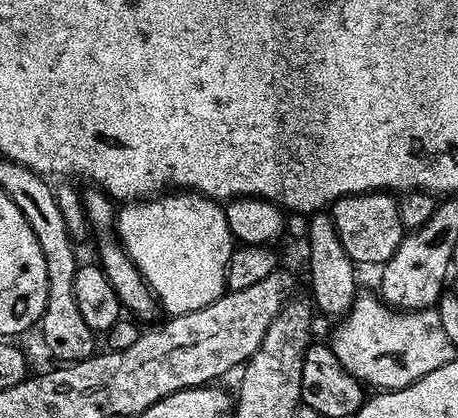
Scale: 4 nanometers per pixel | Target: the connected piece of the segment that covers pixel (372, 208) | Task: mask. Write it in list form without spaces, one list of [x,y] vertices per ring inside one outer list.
[[[381,190],[378,192],[361,192],[359,196],[340,196],[330,206],[330,215],[336,227],[338,238],[342,242],[342,250],[346,250],[346,254],[350,254],[353,264],[357,266],[363,266],[363,264],[383,266],[392,257],[394,250],[398,250],[398,246],[405,238],[406,229],[402,224],[402,218],[399,216],[397,201],[395,195]]]

